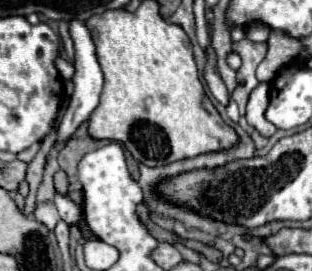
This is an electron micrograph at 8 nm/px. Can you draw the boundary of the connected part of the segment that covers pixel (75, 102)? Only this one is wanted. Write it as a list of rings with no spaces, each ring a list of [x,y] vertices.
[[[71,21],[69,23],[69,33],[71,33],[71,39],[73,39],[73,45],[75,45],[75,75],[73,75],[73,85],[75,85],[75,91],[71,95],[71,101],[69,101],[69,107],[65,111],[65,115],[61,117],[59,121],[59,141],[65,141],[69,139],[77,127],[89,119],[89,115],[93,113],[93,109],[97,107],[99,103],[99,97],[101,97],[101,89],[103,89],[103,73],[101,73],[101,67],[97,63],[97,57],[95,57],[95,45],[93,45],[93,39],[91,39],[91,33],[87,29],[87,25],[83,21]]]

